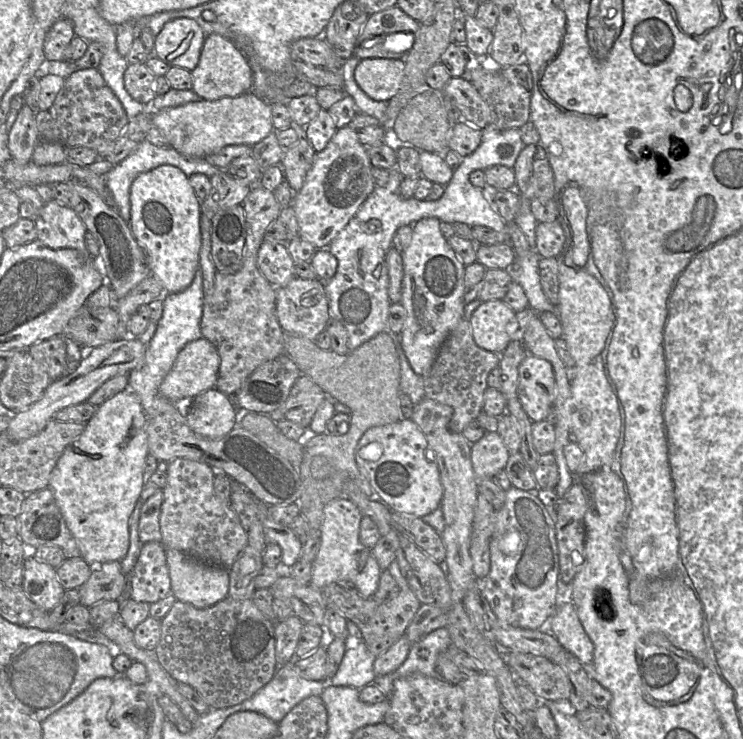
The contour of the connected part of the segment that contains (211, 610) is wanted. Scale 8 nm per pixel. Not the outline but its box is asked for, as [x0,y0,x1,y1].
[155,597,278,708]

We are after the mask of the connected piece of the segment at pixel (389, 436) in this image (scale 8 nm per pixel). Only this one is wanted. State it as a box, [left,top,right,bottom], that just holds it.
[355,418,444,518]

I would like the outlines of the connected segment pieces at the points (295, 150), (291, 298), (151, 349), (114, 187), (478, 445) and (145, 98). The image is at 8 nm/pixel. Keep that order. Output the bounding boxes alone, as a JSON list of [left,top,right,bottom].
[[280,135,316,193],[276,278,330,341],[128,270,203,416],[102,140,225,223],[471,431,510,479],[124,64,157,106]]

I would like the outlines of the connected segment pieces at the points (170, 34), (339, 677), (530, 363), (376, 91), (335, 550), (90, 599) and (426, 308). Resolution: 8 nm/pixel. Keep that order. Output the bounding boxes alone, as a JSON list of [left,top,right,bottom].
[[154,18,206,71],[328,639,376,689],[518,353,556,423],[354,58,405,101],[310,498,381,598],[78,561,126,608],[400,218,465,376]]

